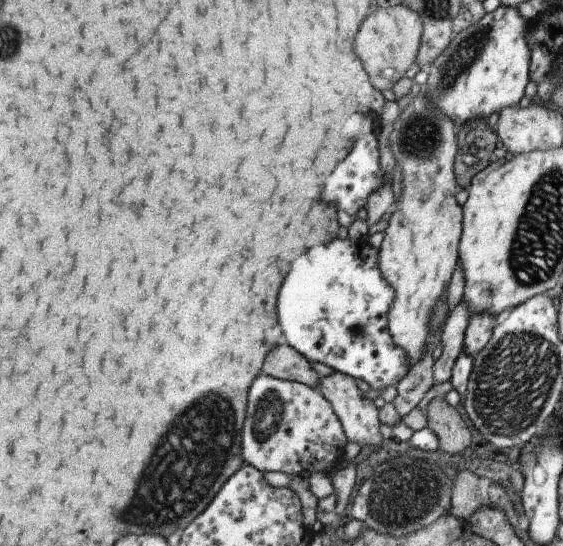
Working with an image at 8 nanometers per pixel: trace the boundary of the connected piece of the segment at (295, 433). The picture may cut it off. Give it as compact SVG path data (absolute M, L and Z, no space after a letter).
M260 375L258 381L254 381L254 387L250 389L250 409L244 427L244 461L248 465L254 465L264 473L292 473L302 479L308 479L314 473L324 473L326 477L330 477L330 471L342 461L342 447L348 445L344 435L346 433L342 433L340 417L334 413L330 401L322 397L320 389L312 389L296 381L274 379L270 375Z

